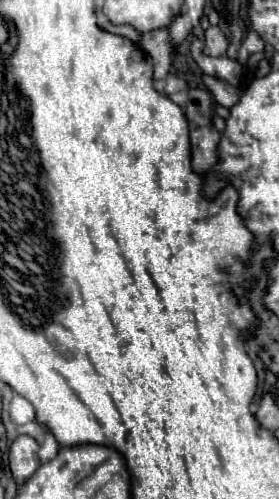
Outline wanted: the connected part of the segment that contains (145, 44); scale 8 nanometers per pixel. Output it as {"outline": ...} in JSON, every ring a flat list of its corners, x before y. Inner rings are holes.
{"outline":[[156,29,150,33,142,33,138,45,154,61,154,79,164,79,172,67,172,45,170,45,168,31]]}

